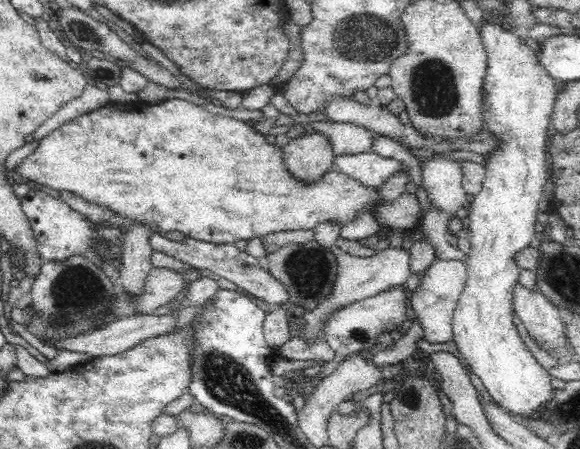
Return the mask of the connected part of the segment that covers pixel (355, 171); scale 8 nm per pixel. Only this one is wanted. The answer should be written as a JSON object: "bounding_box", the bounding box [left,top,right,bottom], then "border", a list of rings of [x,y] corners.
{"bounding_box":[332,152,406,188],"border":[[[372,152],[348,155],[334,156],[332,166],[339,172],[346,174],[350,178],[356,178],[365,186],[374,186],[382,188],[384,180],[396,172],[400,172],[406,166],[390,158],[380,157]]]}

